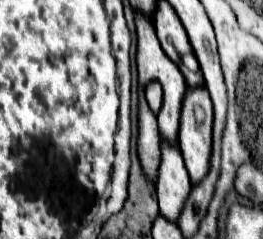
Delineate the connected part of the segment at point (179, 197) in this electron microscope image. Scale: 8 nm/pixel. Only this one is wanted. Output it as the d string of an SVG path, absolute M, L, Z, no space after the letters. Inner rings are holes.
M165 141L161 143L161 147L163 153L159 165L159 179L155 185L159 197L159 209L167 221L177 223L183 205L191 193L191 181L179 149L171 147Z

